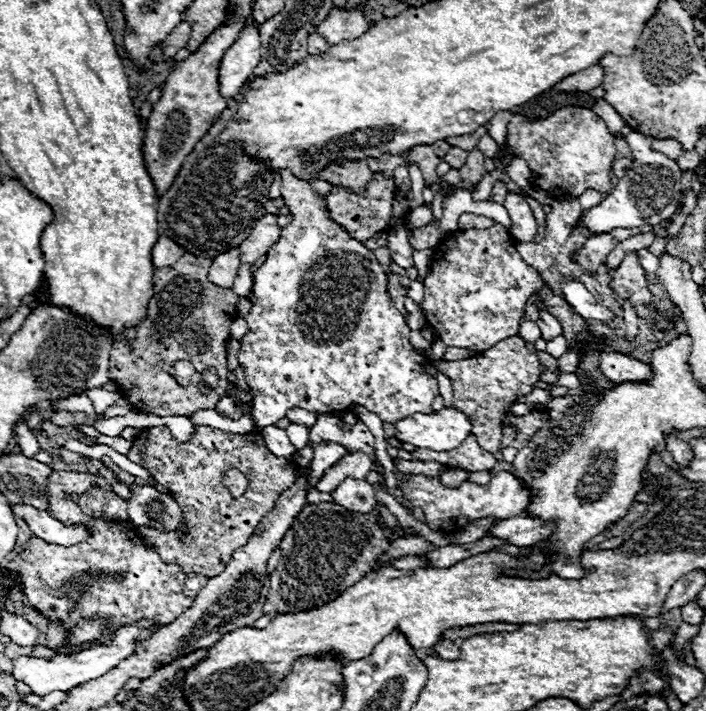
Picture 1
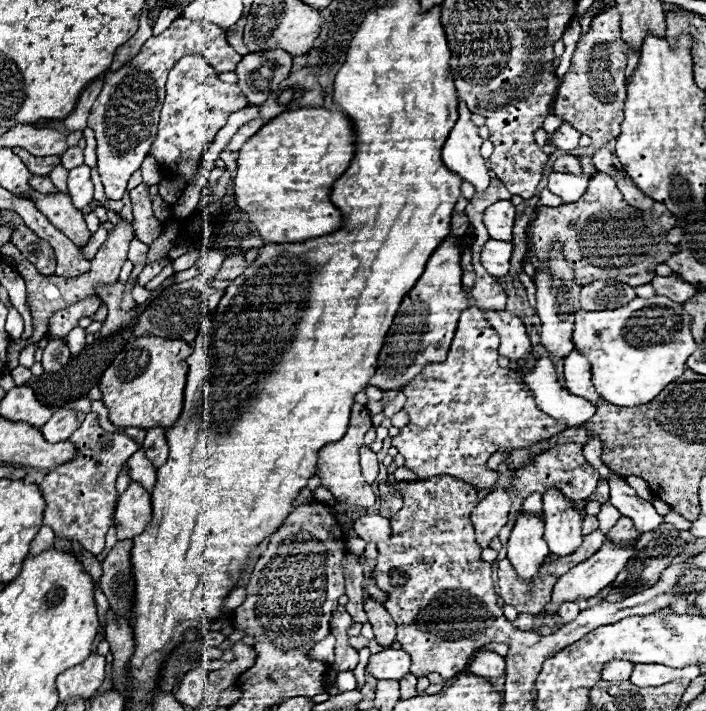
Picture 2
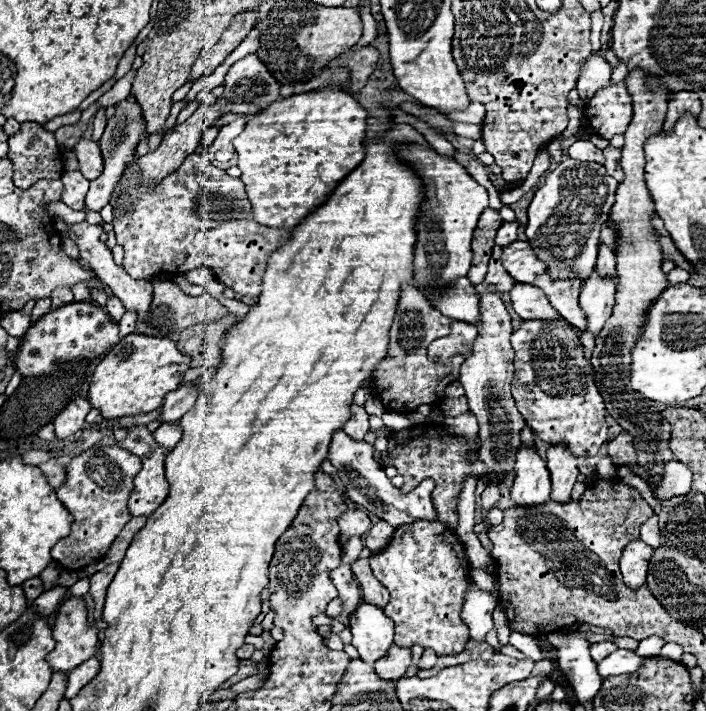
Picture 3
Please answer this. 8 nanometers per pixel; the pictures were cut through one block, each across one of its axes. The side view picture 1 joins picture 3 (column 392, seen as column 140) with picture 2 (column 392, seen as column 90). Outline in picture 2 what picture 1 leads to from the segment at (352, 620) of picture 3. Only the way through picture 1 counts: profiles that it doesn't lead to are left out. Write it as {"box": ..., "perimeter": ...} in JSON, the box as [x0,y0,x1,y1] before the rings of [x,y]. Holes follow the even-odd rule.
{"box":[366,648,410,680],"perimeter":[[[386,648],[370,656],[366,672],[376,680],[400,680],[410,672],[410,656],[404,650]]]}

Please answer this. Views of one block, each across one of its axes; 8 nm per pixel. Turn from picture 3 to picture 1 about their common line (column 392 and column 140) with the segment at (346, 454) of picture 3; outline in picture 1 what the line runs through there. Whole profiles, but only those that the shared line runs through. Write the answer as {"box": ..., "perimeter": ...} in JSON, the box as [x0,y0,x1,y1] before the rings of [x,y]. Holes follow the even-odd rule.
{"box":[128,486,184,532],"perimeter":[[[130,486],[132,498],[128,504],[128,518],[136,526],[148,526],[162,532],[172,532],[184,522],[184,512],[178,502],[154,490],[152,486]]]}

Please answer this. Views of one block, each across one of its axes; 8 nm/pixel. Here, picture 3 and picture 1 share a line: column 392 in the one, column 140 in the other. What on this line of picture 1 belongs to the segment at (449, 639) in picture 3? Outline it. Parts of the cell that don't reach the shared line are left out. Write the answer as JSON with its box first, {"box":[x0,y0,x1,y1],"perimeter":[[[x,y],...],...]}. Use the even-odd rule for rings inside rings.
{"box":[6,472,192,644],"perimeter":[[[86,472],[50,474],[50,482],[46,482],[46,512],[54,514],[60,522],[66,522],[66,526],[84,522],[90,536],[68,548],[30,538],[24,544],[24,550],[8,562],[6,568],[20,576],[28,604],[50,622],[62,622],[66,632],[84,618],[106,618],[112,622],[112,626],[94,640],[96,644],[110,642],[114,630],[138,620],[170,624],[192,606],[192,598],[182,592],[186,578],[184,570],[178,564],[166,564],[154,548],[144,544],[136,528],[130,528],[124,520],[86,516],[78,506],[78,496],[88,492],[90,486],[92,478]]]}

